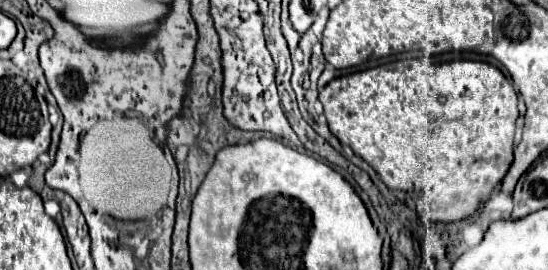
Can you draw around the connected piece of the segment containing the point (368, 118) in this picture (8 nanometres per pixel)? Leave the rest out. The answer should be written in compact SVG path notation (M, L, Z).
M411 58L411 60L397 60L391 64L383 64L377 68L369 68L363 72L355 72L349 76L341 76L331 80L319 94L319 100L325 108L325 118L331 128L331 132L339 138L341 144L349 146L355 154L359 154L369 166L375 168L375 172L381 176L381 180L387 184L389 190L401 190L409 194L445 194L449 196L449 202L457 202L457 220L473 216L481 202L485 202L495 184L507 174L511 162L513 162L513 136L515 136L515 120L519 118L517 110L517 92L513 90L513 84L509 78L493 64L487 62L447 62L447 64L431 64L427 58Z

